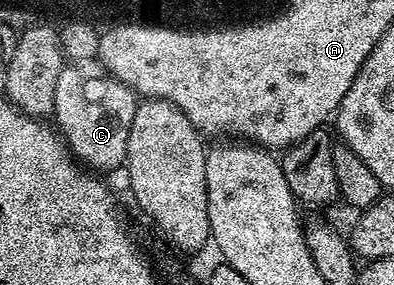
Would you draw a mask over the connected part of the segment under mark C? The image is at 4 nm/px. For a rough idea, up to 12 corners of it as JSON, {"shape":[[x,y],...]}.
{"shape":[[98,59],[63,67],[53,124],[82,167],[120,167],[136,93]]}

